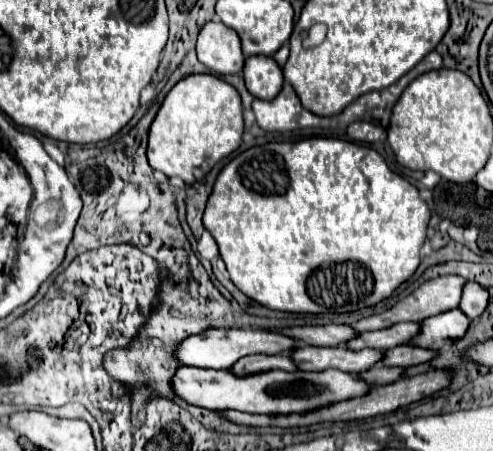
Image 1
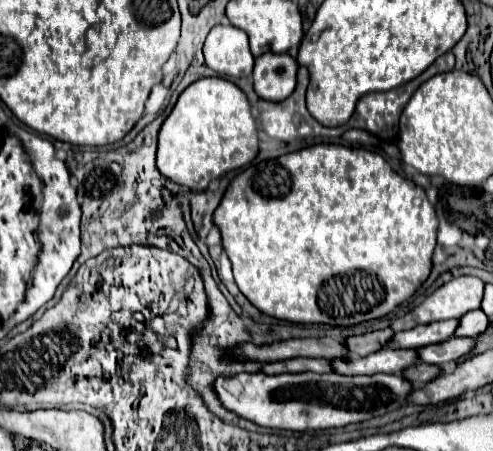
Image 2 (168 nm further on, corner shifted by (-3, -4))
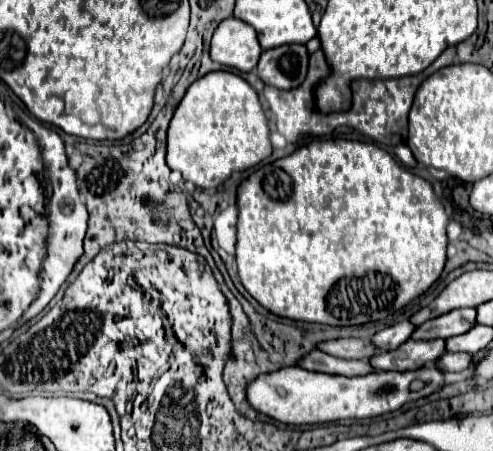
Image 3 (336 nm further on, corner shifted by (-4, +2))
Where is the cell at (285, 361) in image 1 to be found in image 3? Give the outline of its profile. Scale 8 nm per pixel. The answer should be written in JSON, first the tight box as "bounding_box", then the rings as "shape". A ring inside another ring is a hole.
{"bounding_box":[301,349,375,377],"shape":[[[315,349],[313,353],[309,353],[309,357],[301,359],[301,365],[307,371],[317,371],[317,373],[331,373],[331,375],[345,375],[345,377],[353,377],[353,375],[367,375],[373,373],[375,369],[369,365],[367,359],[361,361],[347,361],[347,359],[339,359],[333,355],[327,355],[319,349]]]}

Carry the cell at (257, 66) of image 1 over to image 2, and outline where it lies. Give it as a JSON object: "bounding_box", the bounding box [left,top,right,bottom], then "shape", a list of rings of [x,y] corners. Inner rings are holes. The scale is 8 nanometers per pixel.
{"bounding_box":[254,53,298,101],"shape":[[[264,53],[254,65],[254,91],[260,99],[282,101],[296,87],[298,63],[288,53]]]}

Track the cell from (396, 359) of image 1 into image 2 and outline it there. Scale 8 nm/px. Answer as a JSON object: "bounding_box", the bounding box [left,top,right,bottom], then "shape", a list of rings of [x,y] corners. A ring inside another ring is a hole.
{"bounding_box":[416,337,474,365],"shape":[[[452,337],[448,341],[436,343],[436,345],[428,345],[428,347],[420,347],[416,349],[418,359],[422,363],[428,365],[450,365],[452,361],[458,361],[464,353],[468,353],[474,347],[474,339],[460,339],[460,337]]]}

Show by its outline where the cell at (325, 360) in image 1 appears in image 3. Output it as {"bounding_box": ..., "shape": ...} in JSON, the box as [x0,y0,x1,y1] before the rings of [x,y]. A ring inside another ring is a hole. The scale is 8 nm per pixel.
{"bounding_box":[369,339,445,371],"shape":[[[409,339],[401,347],[393,351],[381,351],[381,355],[375,355],[369,359],[369,363],[379,371],[411,371],[421,369],[427,363],[435,363],[445,353],[445,341],[433,339],[433,341],[413,341]]]}

